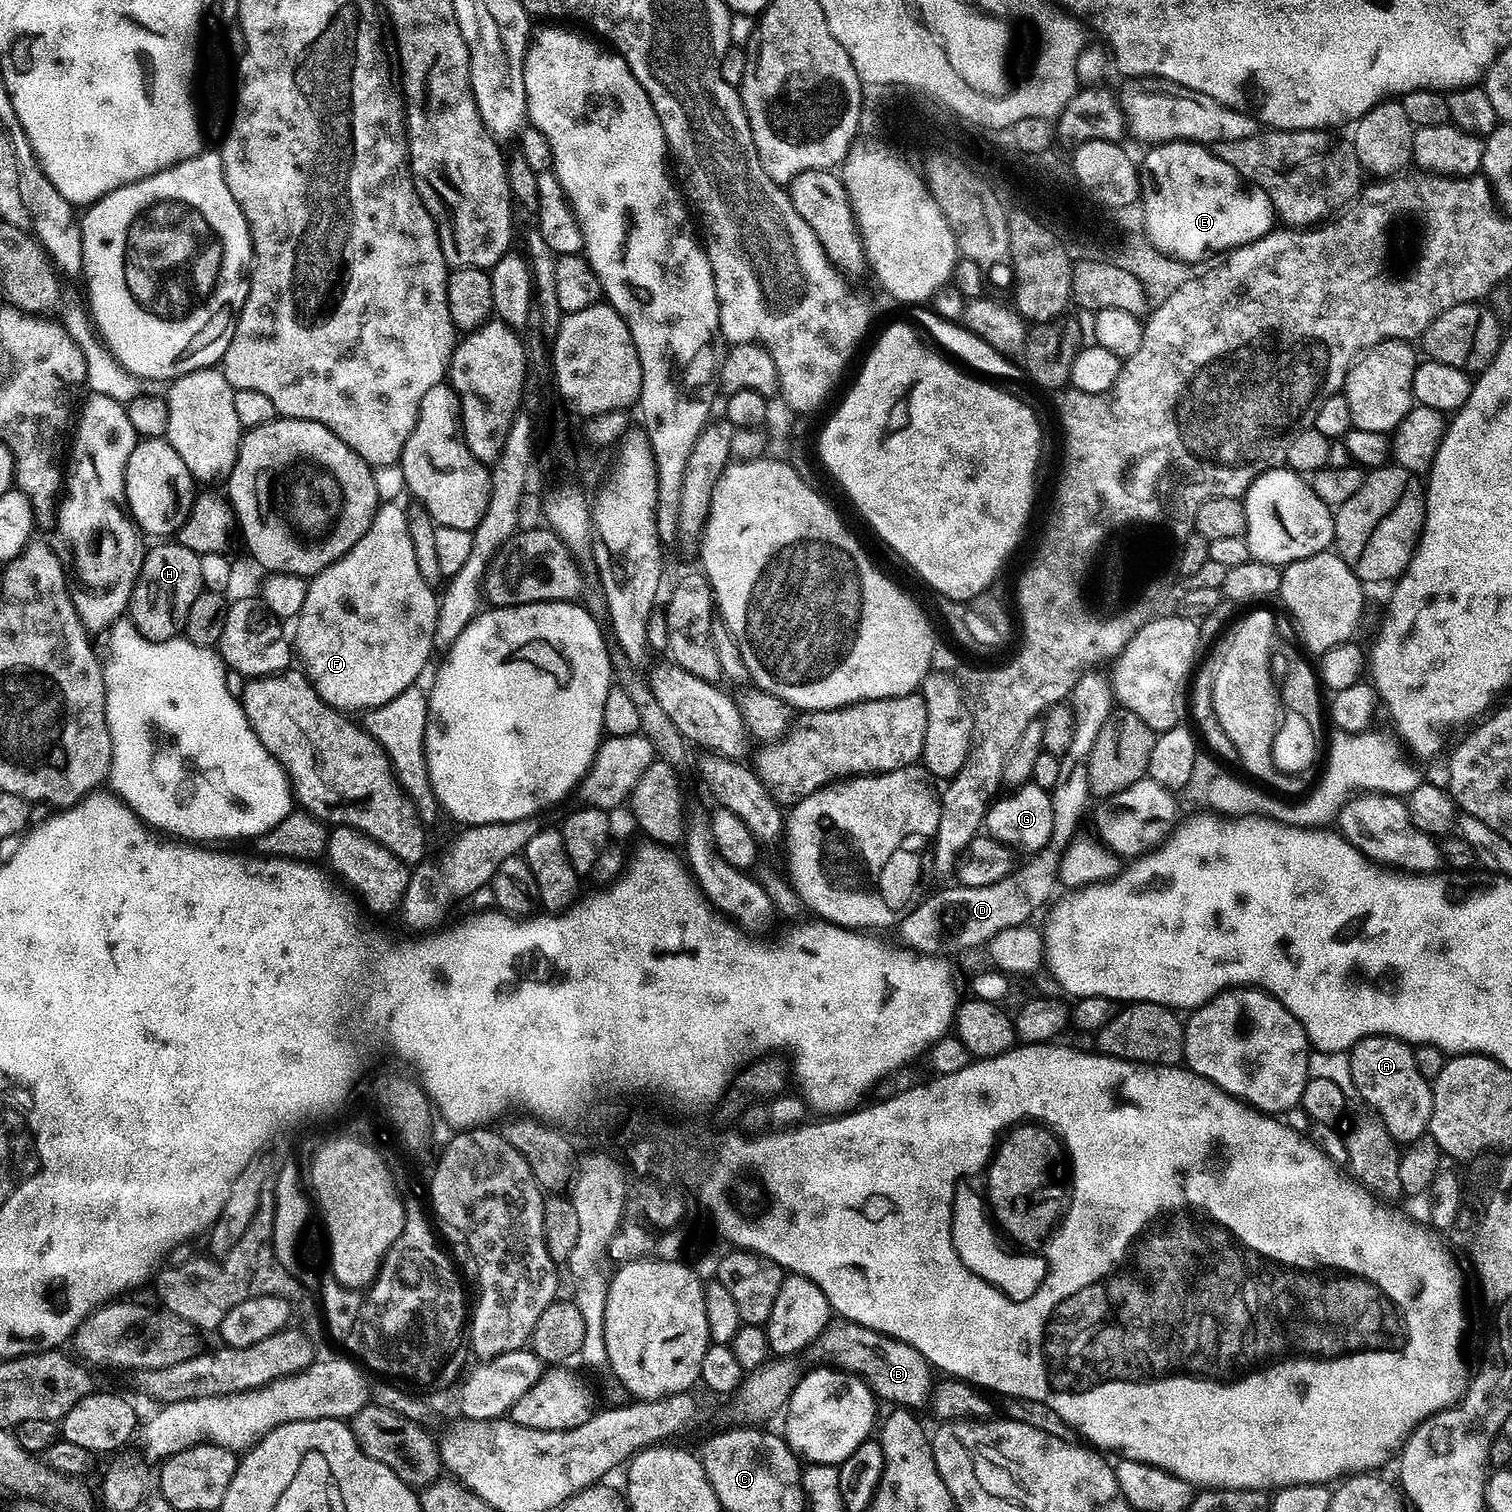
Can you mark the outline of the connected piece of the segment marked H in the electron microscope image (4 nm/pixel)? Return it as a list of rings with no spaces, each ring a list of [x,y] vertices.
[[[156,542],[147,549],[128,612],[134,627],[147,640],[175,640],[183,633],[190,606],[205,591],[200,555],[179,542]]]

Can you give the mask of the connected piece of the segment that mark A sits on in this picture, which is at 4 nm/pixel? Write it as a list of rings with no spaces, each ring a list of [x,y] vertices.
[[[1367,1036],[1347,1053],[1353,1074],[1355,1095],[1369,1104],[1397,1142],[1409,1142],[1425,1135],[1432,1113],[1432,1086],[1415,1062],[1413,1045],[1392,1036]]]

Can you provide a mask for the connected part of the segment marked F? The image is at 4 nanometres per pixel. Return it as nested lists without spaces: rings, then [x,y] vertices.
[[[381,503],[376,510],[376,517],[372,519],[370,530],[366,530],[366,534],[362,534],[362,538],[358,538],[358,542],[354,542],[354,546],[350,546],[350,550],[346,554],[342,554],[342,558],[338,558],[333,564],[326,566],[320,573],[308,580],[306,600],[302,602],[300,613],[294,617],[294,624],[296,624],[294,652],[298,657],[298,664],[300,660],[299,667],[312,684],[312,689],[331,708],[338,708],[345,714],[356,714],[352,712],[362,711],[361,713],[363,713],[365,710],[382,706],[386,702],[398,698],[398,694],[402,694],[402,690],[413,687],[419,681],[416,679],[423,674],[424,667],[427,666],[428,659],[432,656],[432,648],[434,649],[436,644],[436,623],[440,605],[437,593],[432,592],[435,592],[433,585],[428,584],[426,578],[422,578],[422,574],[418,574],[418,558],[414,558],[414,546],[410,542],[405,505],[403,503],[401,505]]]

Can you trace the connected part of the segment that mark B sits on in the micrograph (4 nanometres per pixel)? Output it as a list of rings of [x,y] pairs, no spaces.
[[[845,1319],[829,1323],[820,1333],[818,1346],[820,1356],[824,1359],[821,1361],[839,1371],[848,1372],[851,1376],[860,1377],[872,1391],[872,1395],[881,1401],[893,1400],[893,1405],[909,1410],[927,1403],[934,1383],[934,1372],[928,1360],[922,1358],[922,1354],[918,1354],[914,1346]]]

